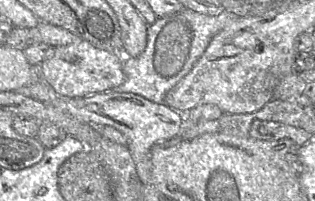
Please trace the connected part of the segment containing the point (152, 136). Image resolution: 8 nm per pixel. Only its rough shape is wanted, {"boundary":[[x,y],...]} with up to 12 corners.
{"boundary":[[109,90],[51,104],[127,139],[152,185],[151,149],[184,129],[182,113]]}

